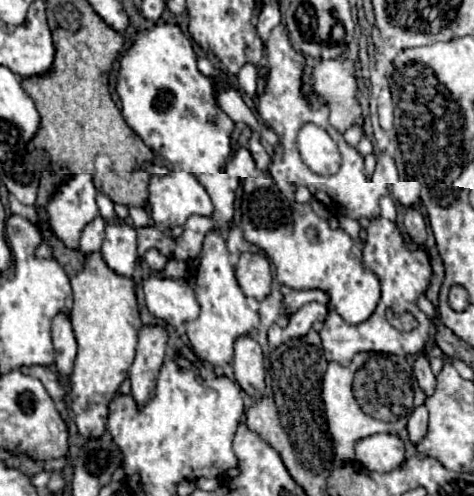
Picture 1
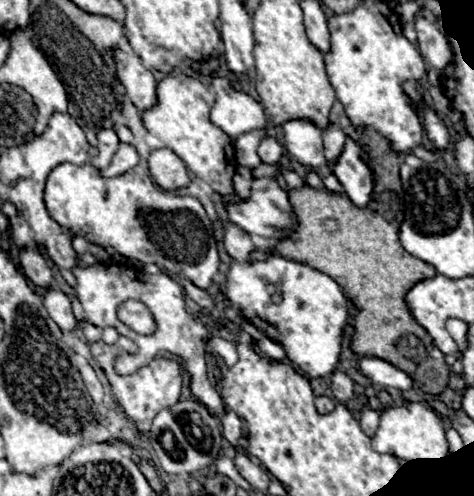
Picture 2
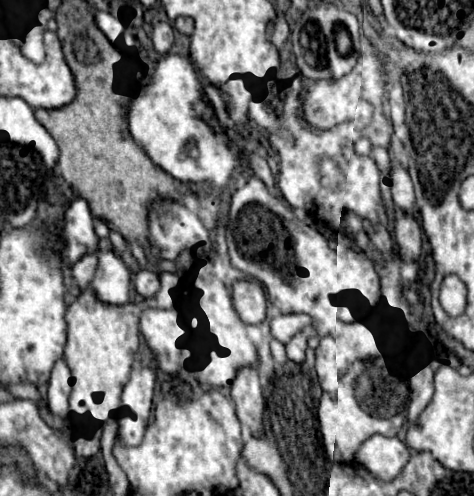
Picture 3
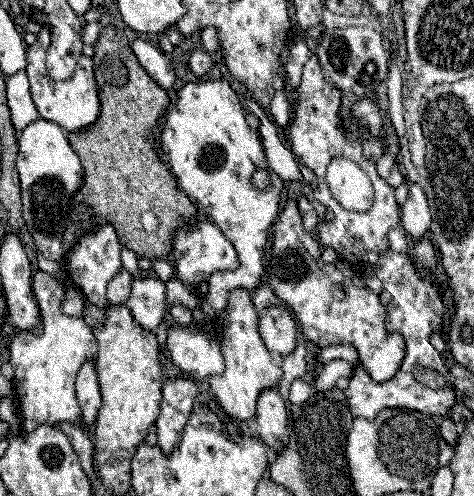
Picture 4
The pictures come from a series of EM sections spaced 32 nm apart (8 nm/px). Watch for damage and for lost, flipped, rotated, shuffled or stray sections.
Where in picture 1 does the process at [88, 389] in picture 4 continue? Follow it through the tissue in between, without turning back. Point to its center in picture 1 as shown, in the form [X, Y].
[64, 343]

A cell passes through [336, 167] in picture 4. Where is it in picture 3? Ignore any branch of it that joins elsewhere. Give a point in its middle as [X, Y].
[331, 176]

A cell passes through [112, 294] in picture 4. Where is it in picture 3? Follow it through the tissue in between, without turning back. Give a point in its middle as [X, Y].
[84, 272]

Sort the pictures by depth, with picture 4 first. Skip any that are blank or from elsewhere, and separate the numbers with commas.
4, 1, 2, 3

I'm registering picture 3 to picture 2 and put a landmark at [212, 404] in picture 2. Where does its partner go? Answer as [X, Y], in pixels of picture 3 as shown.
[290, 64]

